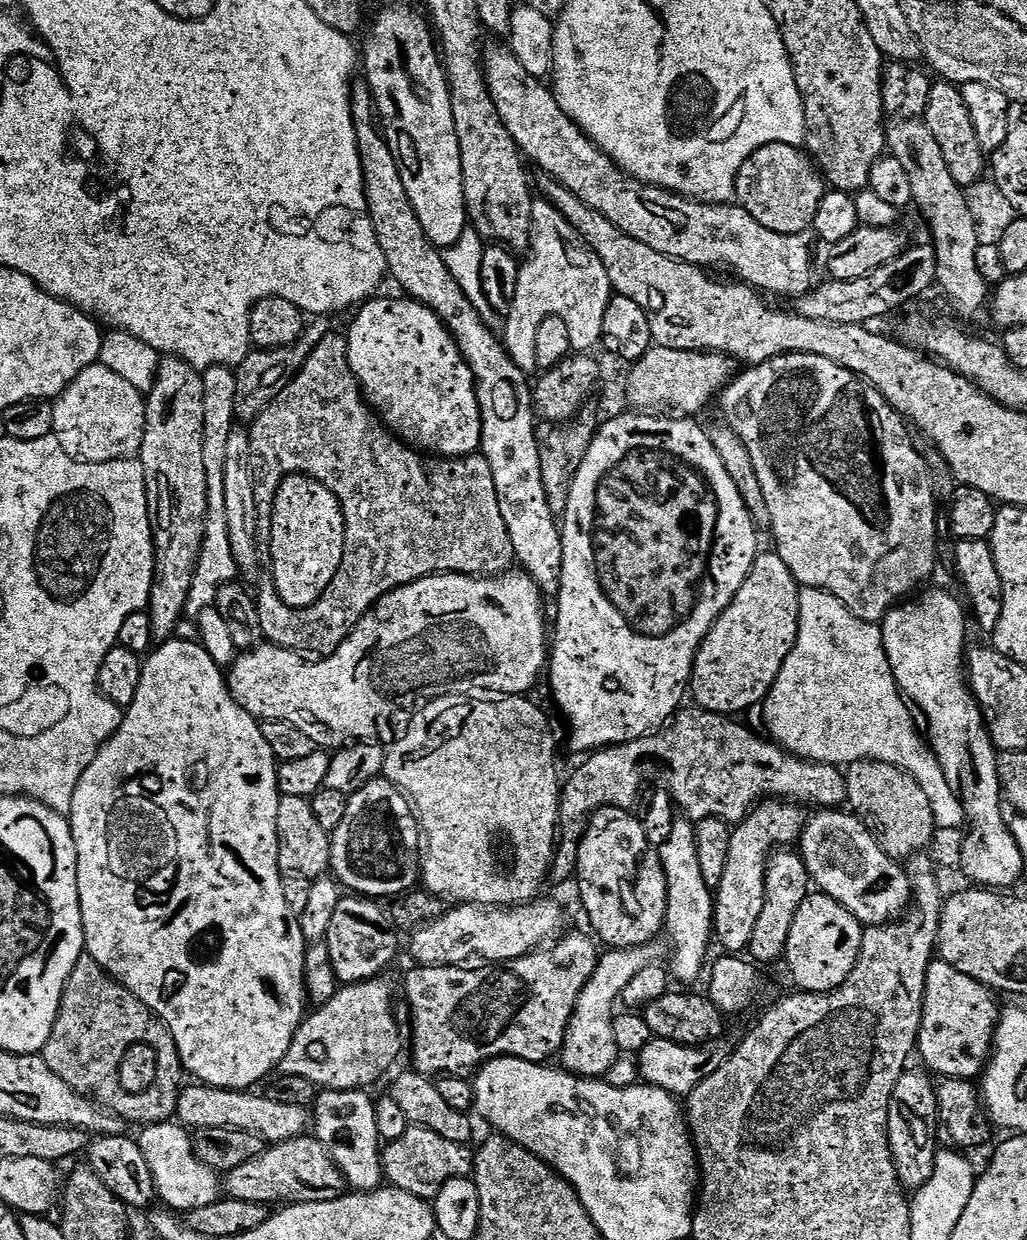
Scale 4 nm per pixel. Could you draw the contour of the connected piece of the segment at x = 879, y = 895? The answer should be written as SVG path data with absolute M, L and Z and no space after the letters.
M820 810L815 813L817 816L807 821L804 825L804 833L801 834L800 839L798 841L798 851L801 856L804 857L804 861L806 862L806 870L812 876L815 887L817 888L823 895L829 896L830 898L834 898L837 900L841 906L843 906L846 910L850 910L850 914L854 914L854 918L858 918L858 922L865 926L875 926L878 924L886 924L889 923L901 916L904 915L905 912L908 911L911 903L912 903L912 876L909 875L907 871L903 872L901 865L897 863L897 861L891 860L886 853L882 850L882 846L878 841L876 841L875 834L870 831L861 820L857 818L851 811L848 810Z

